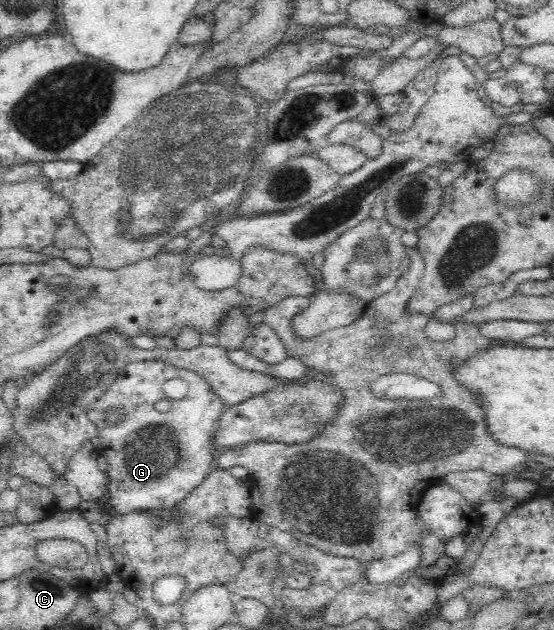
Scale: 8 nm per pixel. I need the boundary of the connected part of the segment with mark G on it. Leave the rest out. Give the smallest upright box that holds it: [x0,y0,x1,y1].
[87,361,226,514]

